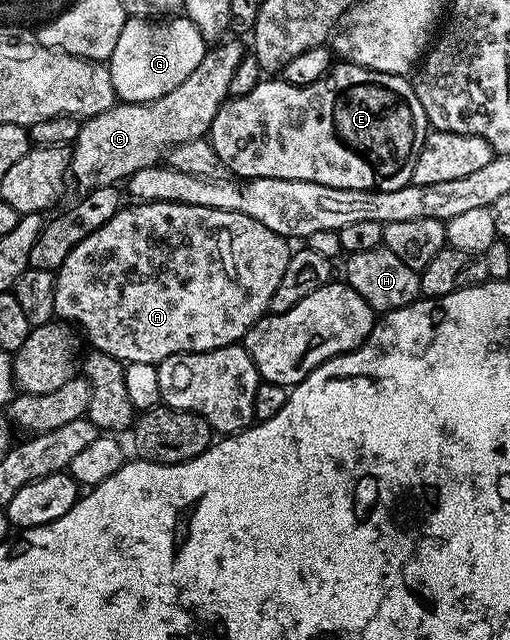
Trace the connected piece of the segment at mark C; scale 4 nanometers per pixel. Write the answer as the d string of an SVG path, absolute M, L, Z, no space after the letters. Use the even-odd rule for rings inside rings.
M222 40L211 45L206 51L204 60L200 60L200 64L196 64L192 76L188 76L188 80L184 80L184 84L172 88L172 92L151 102L122 102L96 116L85 119L78 138L73 142L70 150L69 177L73 181L75 178L82 185L83 191L92 190L96 186L113 186L129 178L132 172L136 172L140 168L148 168L161 163L164 155L174 147L209 135L210 125L216 112L231 97L232 76L235 75L236 68L244 57L241 44L230 41Z

